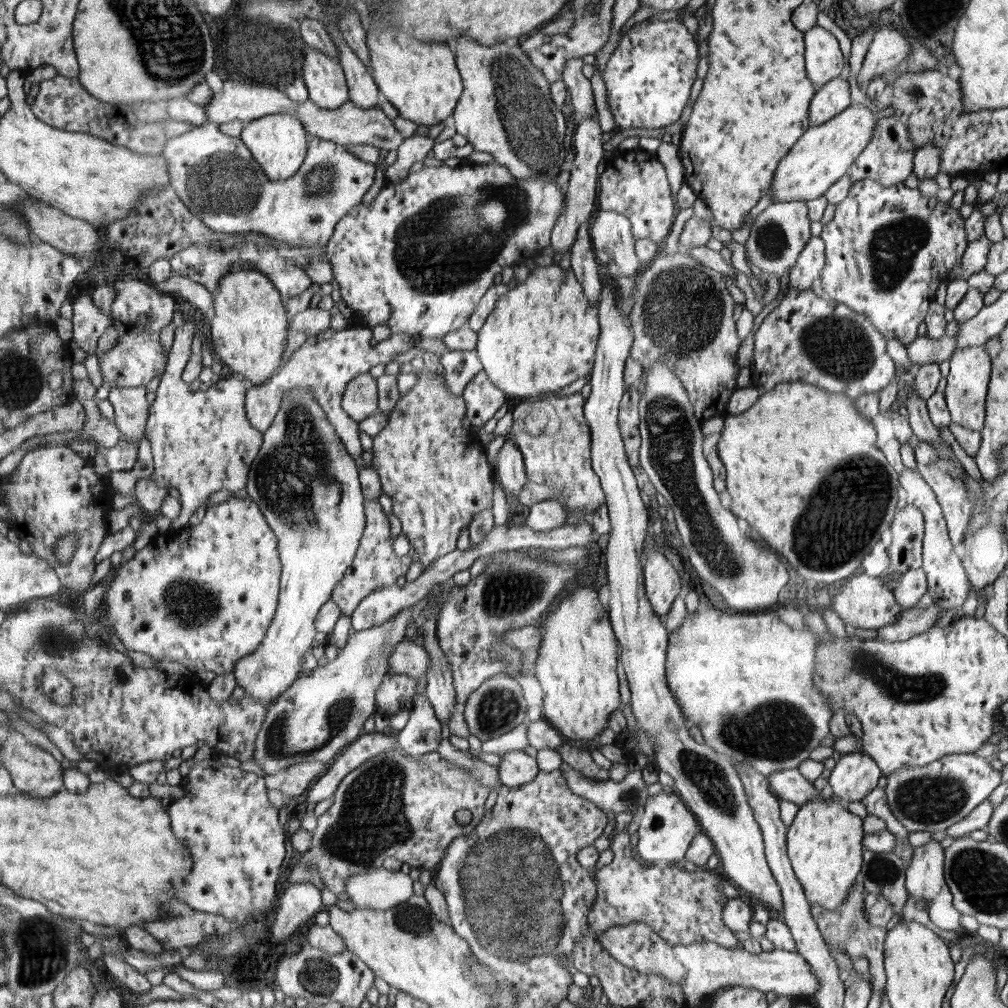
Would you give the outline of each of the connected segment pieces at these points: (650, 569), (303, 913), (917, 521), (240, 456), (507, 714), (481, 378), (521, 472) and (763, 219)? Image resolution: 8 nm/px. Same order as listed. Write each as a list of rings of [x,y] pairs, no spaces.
[[[651,550],[646,559],[645,577],[647,597],[655,613],[665,616],[680,592],[680,576],[666,560],[662,550]]]
[[[309,882],[286,884],[278,902],[276,921],[268,928],[272,933],[272,944],[292,936],[302,922],[324,909],[321,890]]]
[[[911,504],[897,509],[888,528],[892,531],[892,542],[888,546],[890,565],[880,575],[880,579],[885,577],[885,580],[886,577],[902,577],[910,570],[921,568],[925,533],[922,511]]]
[[[186,317],[183,325],[175,330],[172,349],[166,362],[165,374],[160,379],[156,398],[149,406],[149,415],[145,427],[145,435],[148,438],[154,461],[154,472],[150,481],[160,488],[174,487],[180,492],[181,513],[172,523],[175,532],[181,532],[189,526],[188,519],[197,508],[206,504],[208,498],[214,492],[222,489],[237,491],[244,488],[249,480],[249,472],[253,461],[256,460],[264,444],[264,435],[252,426],[247,414],[245,401],[247,390],[252,387],[244,379],[230,376],[220,380],[206,391],[190,391],[189,384],[182,381],[182,372],[188,358],[191,356],[192,340],[196,324]]]
[[[506,673],[495,674],[485,680],[470,696],[461,709],[469,731],[483,742],[490,738],[498,738],[506,732],[510,732],[515,726],[526,720],[528,702],[524,696],[524,684],[516,680],[513,676]]]
[[[483,371],[470,380],[461,397],[466,399],[468,407],[466,418],[478,431],[504,406],[507,399],[505,392]]]
[[[506,440],[498,452],[497,478],[503,490],[511,496],[518,496],[522,487],[527,483],[528,478],[525,471],[523,454],[512,442]]]
[[[806,201],[777,202],[769,206],[764,212],[760,213],[755,222],[750,225],[748,241],[746,241],[745,255],[764,275],[776,275],[780,278],[788,268],[795,265],[800,256],[801,250],[811,237],[810,234],[811,218],[809,217],[809,208]]]

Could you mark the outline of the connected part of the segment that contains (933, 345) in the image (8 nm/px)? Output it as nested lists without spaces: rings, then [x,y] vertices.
[[[944,336],[940,339],[917,337],[906,345],[908,359],[915,367],[932,363],[942,363],[951,358],[956,349],[958,336]]]

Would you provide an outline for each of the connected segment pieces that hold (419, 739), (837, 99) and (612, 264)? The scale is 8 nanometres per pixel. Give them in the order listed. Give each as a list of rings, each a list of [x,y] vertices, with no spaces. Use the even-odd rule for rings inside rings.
[[[427,694],[414,695],[414,708],[409,712],[409,721],[398,732],[399,748],[408,755],[423,755],[437,750],[442,736],[441,722],[435,715]]]
[[[845,75],[836,77],[817,88],[808,108],[810,127],[820,126],[851,105],[850,85]]]
[[[597,209],[594,213],[594,226],[591,228],[591,241],[600,262],[606,262],[608,274],[616,276],[637,276],[643,269],[636,254],[636,238],[627,216],[612,210]]]

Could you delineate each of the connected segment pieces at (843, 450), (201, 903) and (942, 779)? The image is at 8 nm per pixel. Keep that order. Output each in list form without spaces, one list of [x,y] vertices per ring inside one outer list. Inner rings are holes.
[[[792,381],[778,384],[769,391],[761,391],[758,400],[745,413],[725,417],[724,428],[717,442],[717,451],[726,469],[726,486],[732,497],[730,510],[739,519],[750,522],[750,526],[754,526],[757,539],[768,542],[772,549],[782,554],[800,576],[816,580],[818,584],[834,584],[836,580],[852,577],[861,570],[860,562],[876,536],[875,531],[884,518],[890,498],[894,497],[890,490],[900,484],[896,469],[888,462],[881,449],[876,447],[878,434],[874,424],[868,419],[866,415],[859,413],[854,400],[846,394],[831,393],[810,383]]]
[[[204,759],[186,772],[183,790],[185,797],[174,801],[169,807],[174,835],[186,845],[193,858],[193,868],[183,879],[178,879],[173,888],[182,903],[202,913],[236,920],[252,912],[266,912],[276,898],[276,882],[286,858],[286,834],[280,824],[278,810],[268,802],[264,794],[264,778],[252,772],[252,780],[242,778],[247,772],[219,774],[220,765],[214,759]]]
[[[947,754],[926,766],[900,768],[887,776],[885,794],[892,815],[908,833],[946,831],[988,799],[1002,784],[1001,771],[994,770],[989,757]]]

